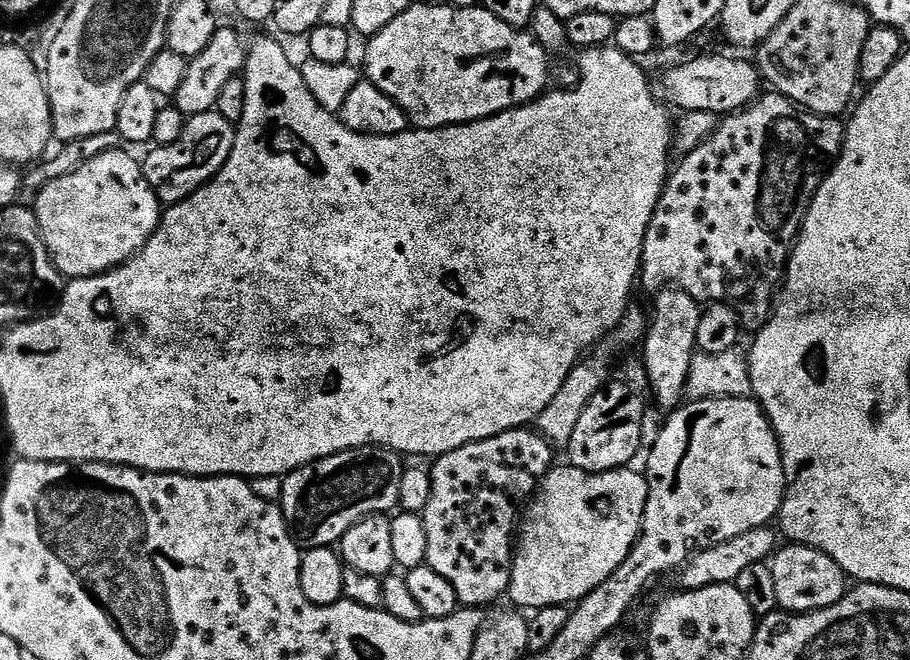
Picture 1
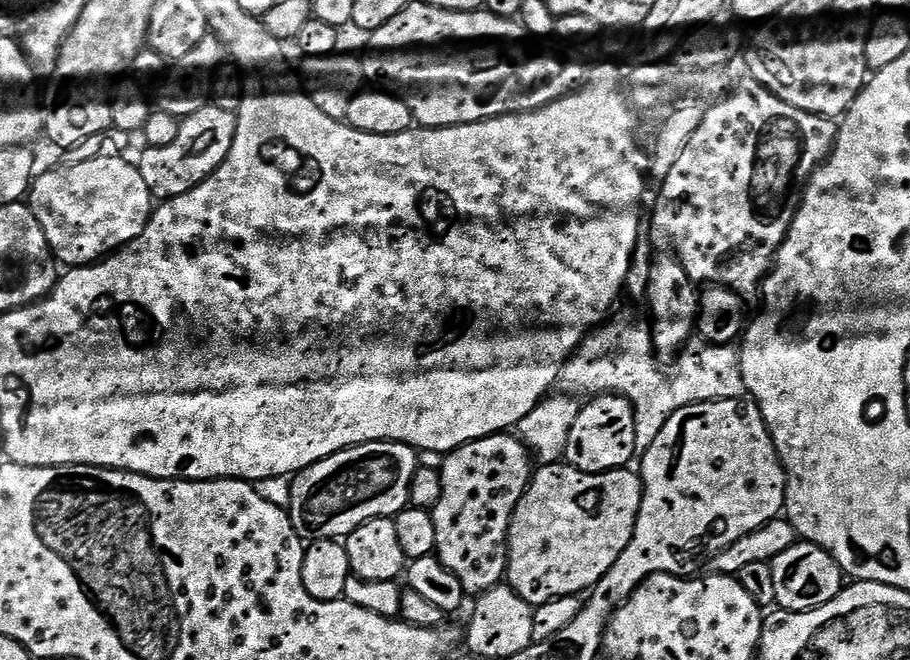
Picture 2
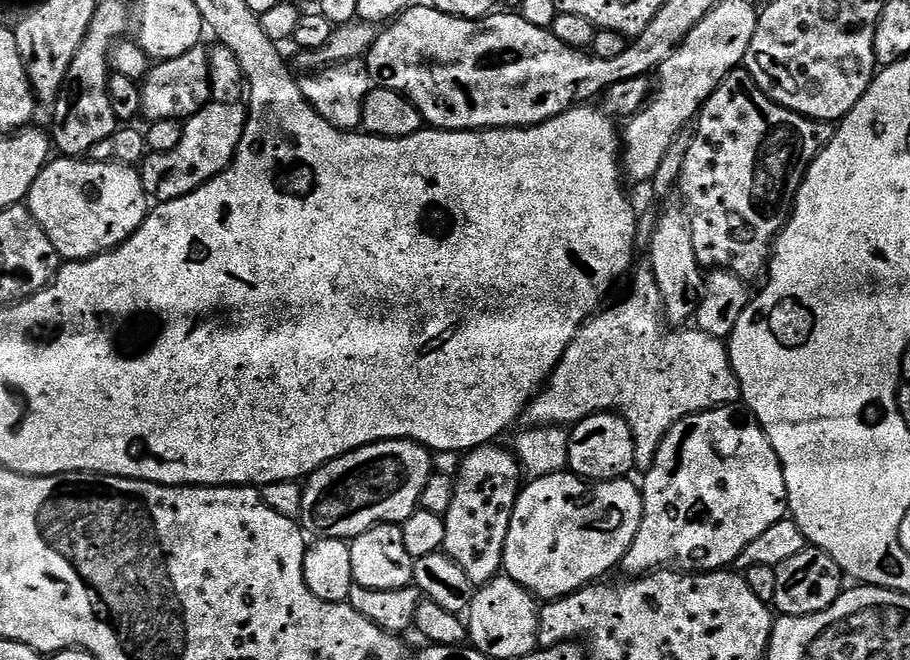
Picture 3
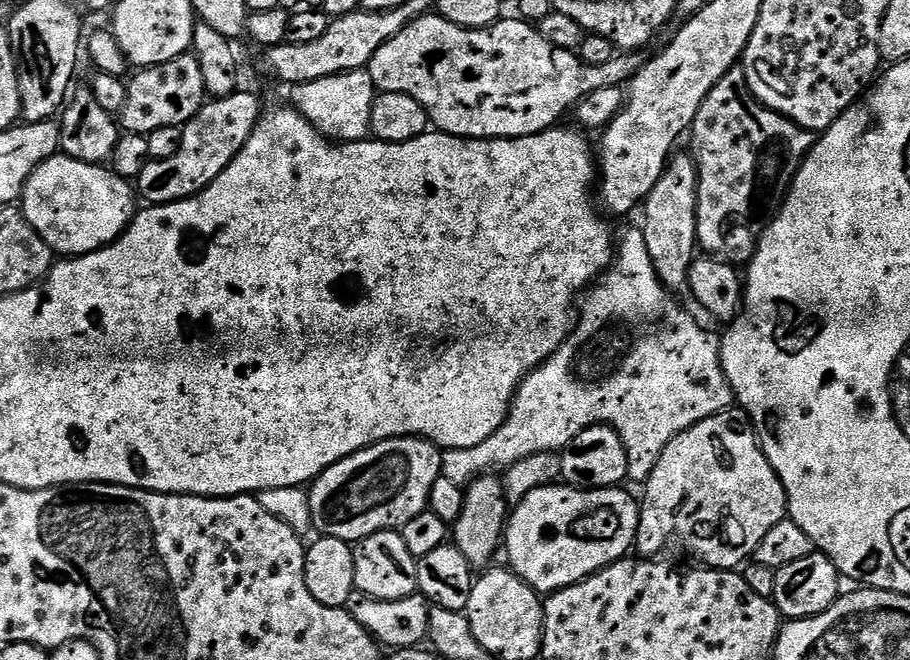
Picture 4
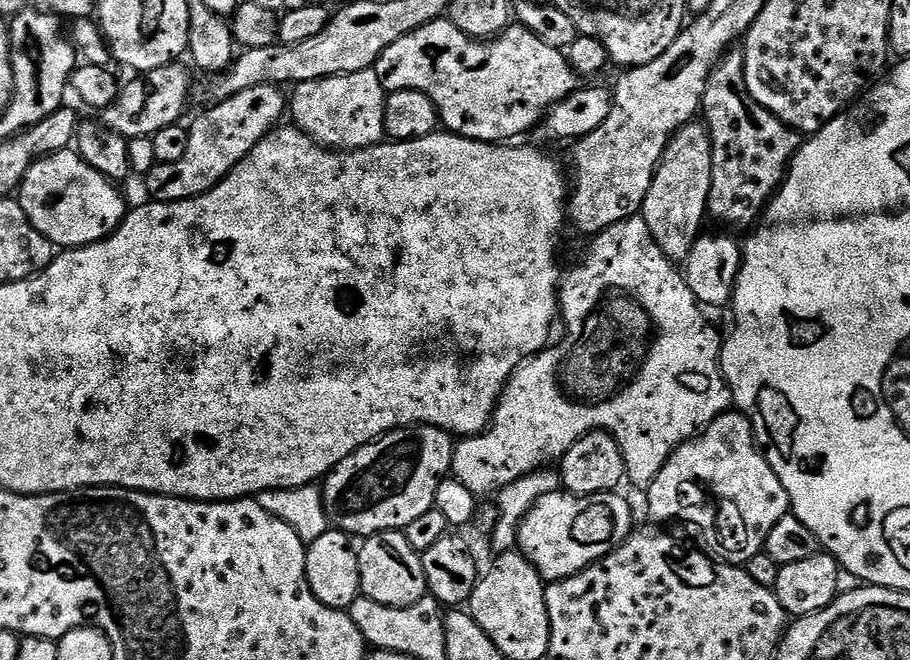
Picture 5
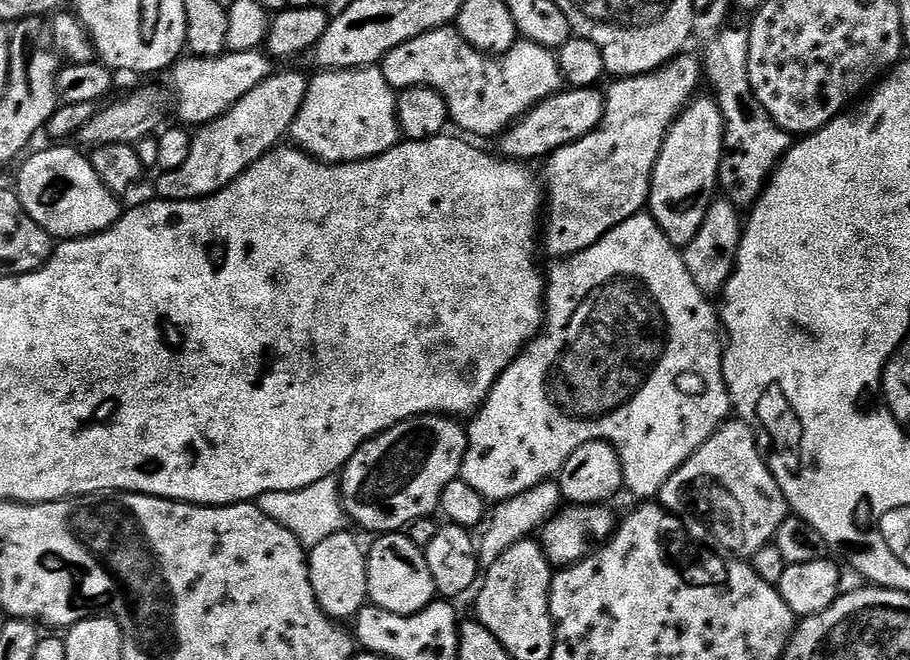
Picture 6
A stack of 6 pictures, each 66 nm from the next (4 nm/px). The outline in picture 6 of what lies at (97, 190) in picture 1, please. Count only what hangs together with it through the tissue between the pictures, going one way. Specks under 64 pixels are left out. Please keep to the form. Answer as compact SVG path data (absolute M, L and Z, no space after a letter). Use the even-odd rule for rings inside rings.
M68 146L52 147L56 148L48 148L45 152L33 151L19 165L21 168L14 191L20 197L26 214L30 214L42 230L60 242L81 240L83 236L93 236L115 226L122 215L122 207L116 201L119 200L117 193L111 192L102 178L98 178L91 159L85 153L83 156L72 148L64 148Z

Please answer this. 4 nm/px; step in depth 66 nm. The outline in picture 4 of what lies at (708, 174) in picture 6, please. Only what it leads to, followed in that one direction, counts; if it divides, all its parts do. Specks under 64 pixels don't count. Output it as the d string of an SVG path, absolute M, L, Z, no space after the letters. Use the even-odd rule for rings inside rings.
M673 155L665 167L662 178L658 178L654 190L642 205L642 231L646 238L646 246L650 250L650 258L660 275L660 280L673 294L680 294L680 291L685 291L689 287L688 275L692 270L692 261L698 256L696 199L699 185L695 159L691 155Z

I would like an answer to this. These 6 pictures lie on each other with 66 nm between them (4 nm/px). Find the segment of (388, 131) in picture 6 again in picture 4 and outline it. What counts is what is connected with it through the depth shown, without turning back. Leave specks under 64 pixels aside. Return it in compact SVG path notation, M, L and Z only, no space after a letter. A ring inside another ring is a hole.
M367 70L340 72L330 78L291 85L291 107L303 114L313 126L333 142L369 139L372 130L372 111L378 95Z

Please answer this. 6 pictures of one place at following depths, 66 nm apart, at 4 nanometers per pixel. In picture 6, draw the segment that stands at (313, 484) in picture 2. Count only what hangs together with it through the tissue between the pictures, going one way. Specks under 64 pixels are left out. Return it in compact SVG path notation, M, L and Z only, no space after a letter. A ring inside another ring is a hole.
M433 414L414 416L396 424L382 435L367 440L351 456L339 473L340 503L344 506L345 517L371 534L398 532L407 529L409 524L433 515L440 507L442 490L450 486L460 475L460 467L468 449L468 429L459 419Z

